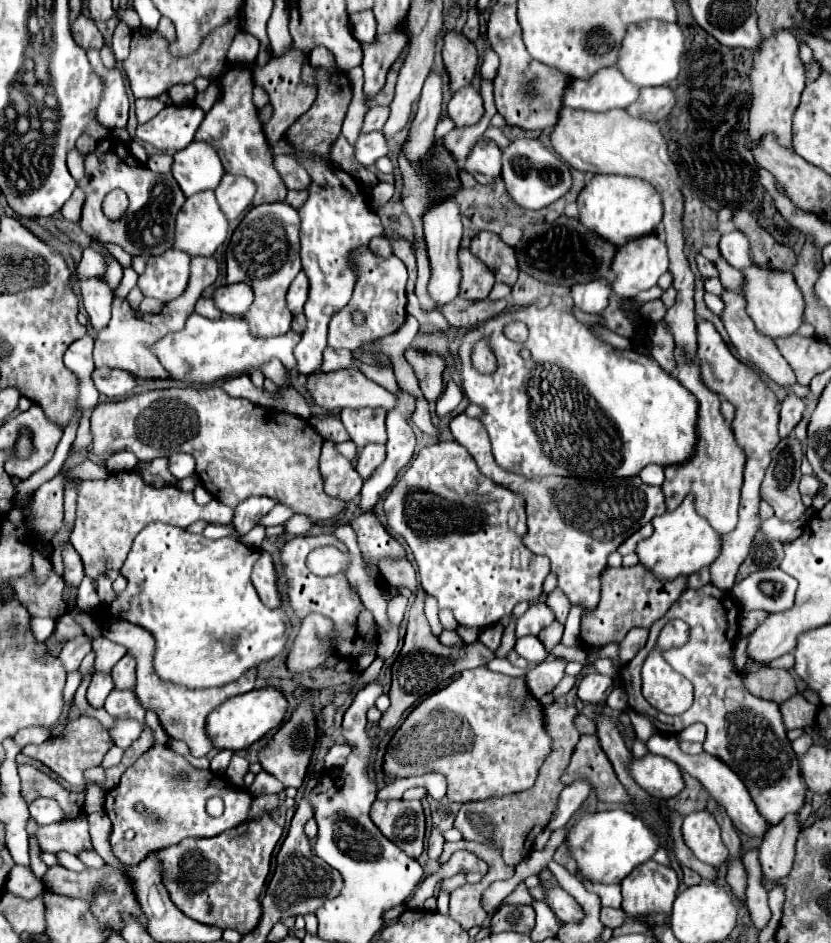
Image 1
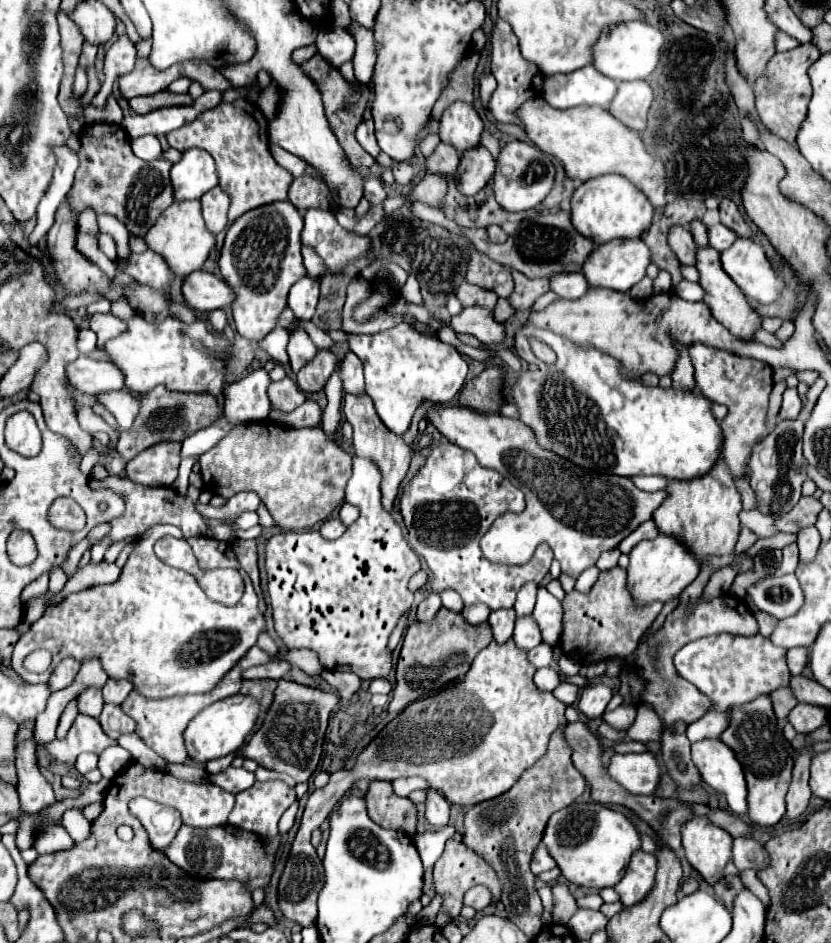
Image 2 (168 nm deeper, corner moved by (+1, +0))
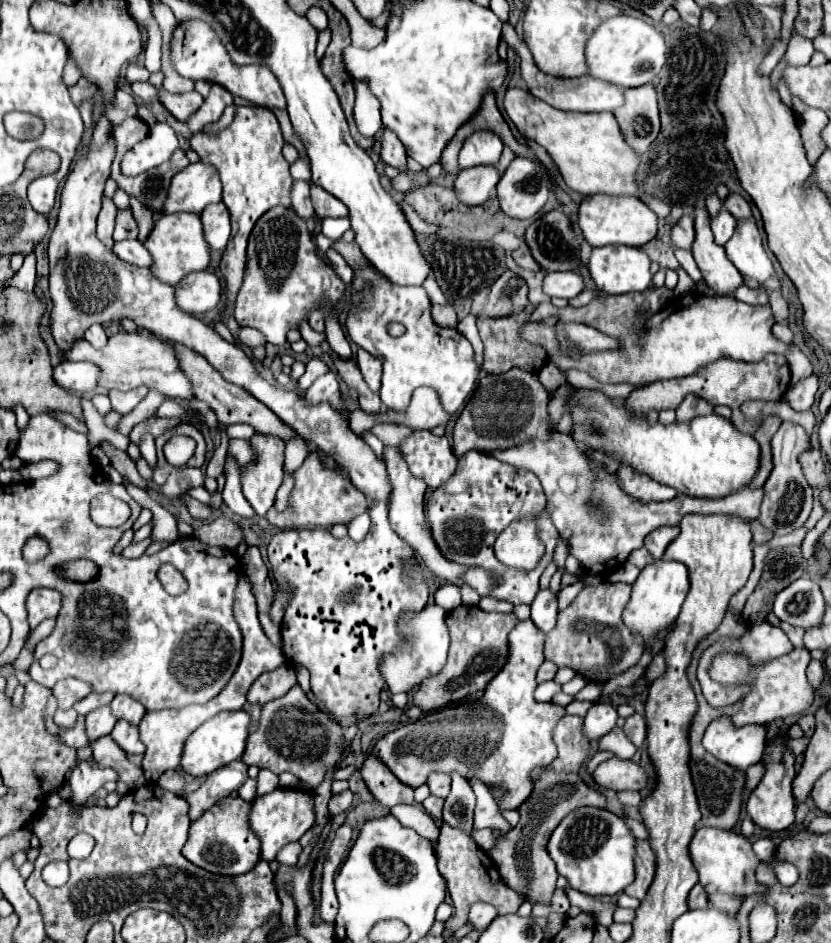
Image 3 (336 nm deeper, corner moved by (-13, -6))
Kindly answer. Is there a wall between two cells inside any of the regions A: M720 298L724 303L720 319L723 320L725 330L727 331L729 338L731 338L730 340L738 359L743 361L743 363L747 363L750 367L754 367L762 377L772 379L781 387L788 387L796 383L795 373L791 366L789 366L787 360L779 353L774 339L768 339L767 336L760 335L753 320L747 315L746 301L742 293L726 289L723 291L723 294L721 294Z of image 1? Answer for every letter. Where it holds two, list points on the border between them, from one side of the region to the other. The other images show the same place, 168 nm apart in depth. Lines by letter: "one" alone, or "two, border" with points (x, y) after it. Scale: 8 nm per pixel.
A: one

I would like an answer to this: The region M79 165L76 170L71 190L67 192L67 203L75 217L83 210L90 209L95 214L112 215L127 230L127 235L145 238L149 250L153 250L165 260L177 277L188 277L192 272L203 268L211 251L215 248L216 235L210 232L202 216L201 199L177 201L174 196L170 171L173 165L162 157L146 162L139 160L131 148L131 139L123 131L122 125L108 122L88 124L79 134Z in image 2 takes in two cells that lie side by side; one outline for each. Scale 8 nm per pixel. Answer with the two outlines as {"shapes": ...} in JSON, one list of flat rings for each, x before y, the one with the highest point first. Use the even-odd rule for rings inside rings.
{"shapes":[[[108,122,88,124,82,128,79,141,79,165,71,190,66,195,75,217,86,209,98,216,112,215,123,223,127,235,145,238,162,212,177,202,170,177,173,164,162,157,152,162,139,160,132,152,131,139,122,125]],[[194,199,174,202,162,212,157,223,146,234,145,241,149,250,165,257,177,277,188,277,203,268,215,248,216,235,210,232,202,216,201,199]]]}

